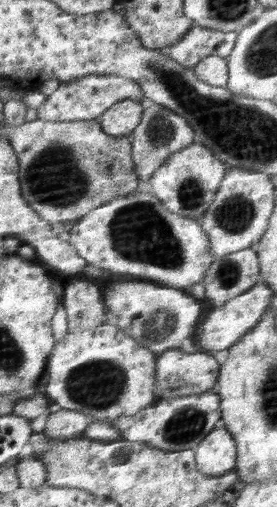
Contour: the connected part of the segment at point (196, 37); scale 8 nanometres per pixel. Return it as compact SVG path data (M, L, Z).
M194 24L182 41L159 50L180 65L193 67L212 55L230 57L238 38L239 31L207 29Z

